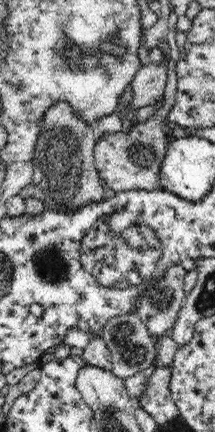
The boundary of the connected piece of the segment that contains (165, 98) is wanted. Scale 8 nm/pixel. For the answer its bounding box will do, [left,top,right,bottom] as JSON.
[94,54,178,192]

